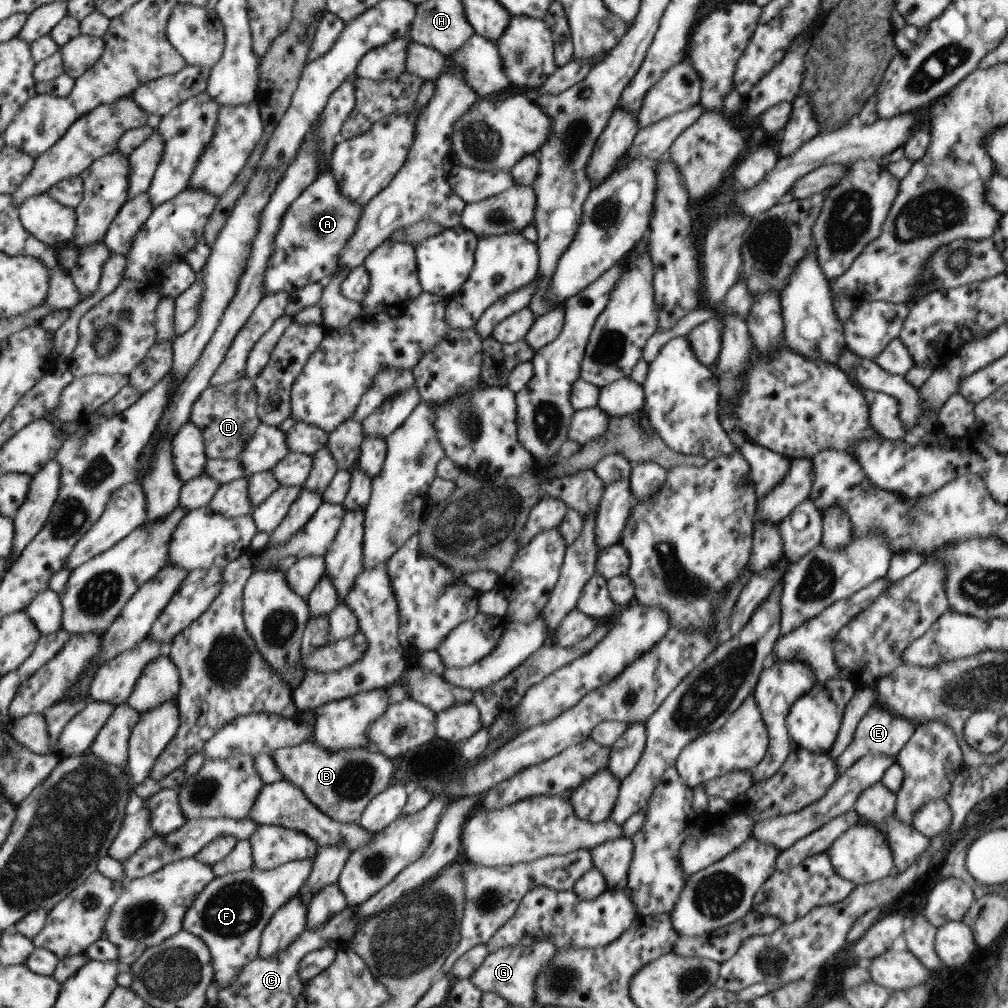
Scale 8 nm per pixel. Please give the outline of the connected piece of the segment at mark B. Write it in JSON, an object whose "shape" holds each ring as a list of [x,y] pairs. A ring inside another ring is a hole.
{"shape":[[[304,741],[270,754],[277,767],[292,784],[302,789],[312,804],[339,823],[359,823],[368,803],[388,788],[394,764],[375,749],[344,749],[330,752],[315,742]]]}

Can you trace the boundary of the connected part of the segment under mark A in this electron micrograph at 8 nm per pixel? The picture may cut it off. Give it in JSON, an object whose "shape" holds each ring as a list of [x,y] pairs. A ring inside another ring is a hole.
{"shape":[[[331,169],[324,171],[300,196],[290,205],[283,216],[276,238],[273,242],[273,252],[269,256],[265,272],[265,295],[280,291],[292,294],[309,284],[325,283],[339,269],[339,258],[345,244],[356,230],[356,225],[363,213],[363,206],[352,202],[341,193],[338,181]]]}

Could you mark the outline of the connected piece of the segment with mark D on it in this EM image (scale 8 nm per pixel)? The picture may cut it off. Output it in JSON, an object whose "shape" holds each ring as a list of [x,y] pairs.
{"shape":[[[242,378],[228,386],[208,385],[192,405],[190,421],[203,431],[209,459],[238,459],[261,423],[260,418],[257,418],[257,390],[254,381]]]}

